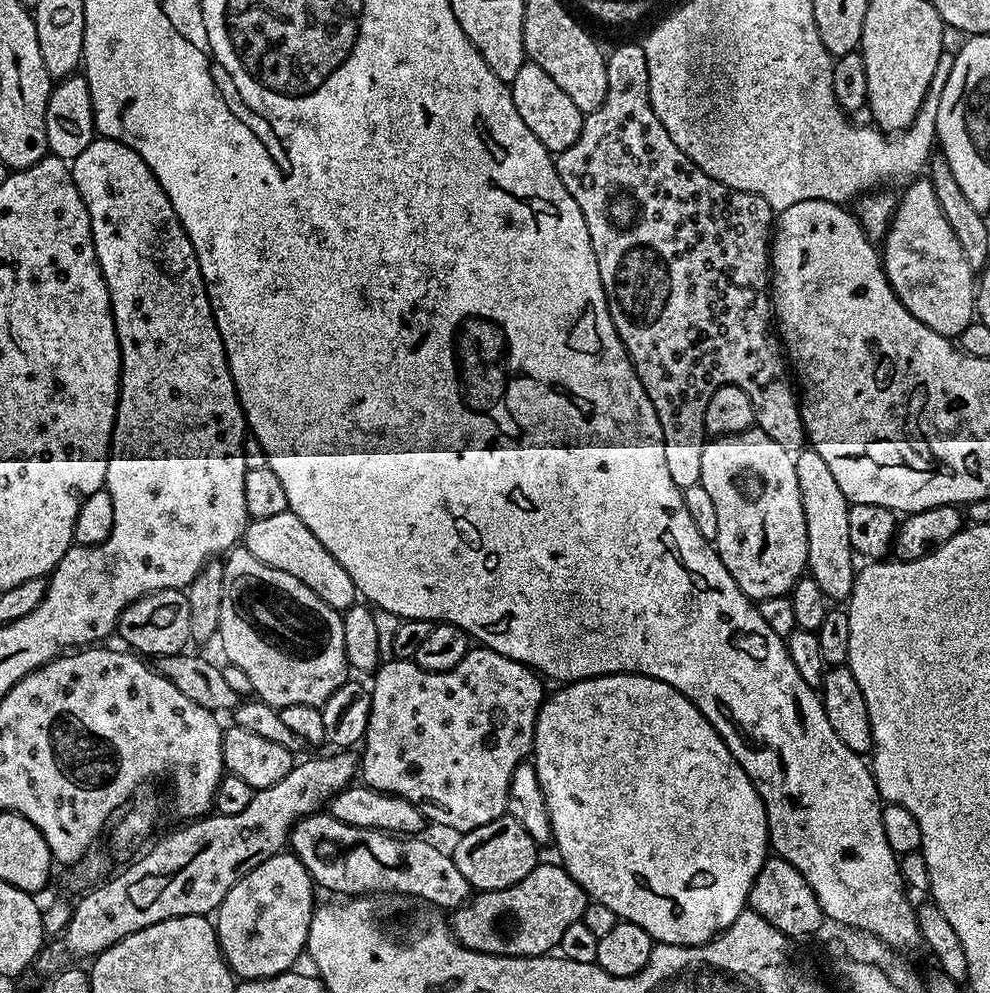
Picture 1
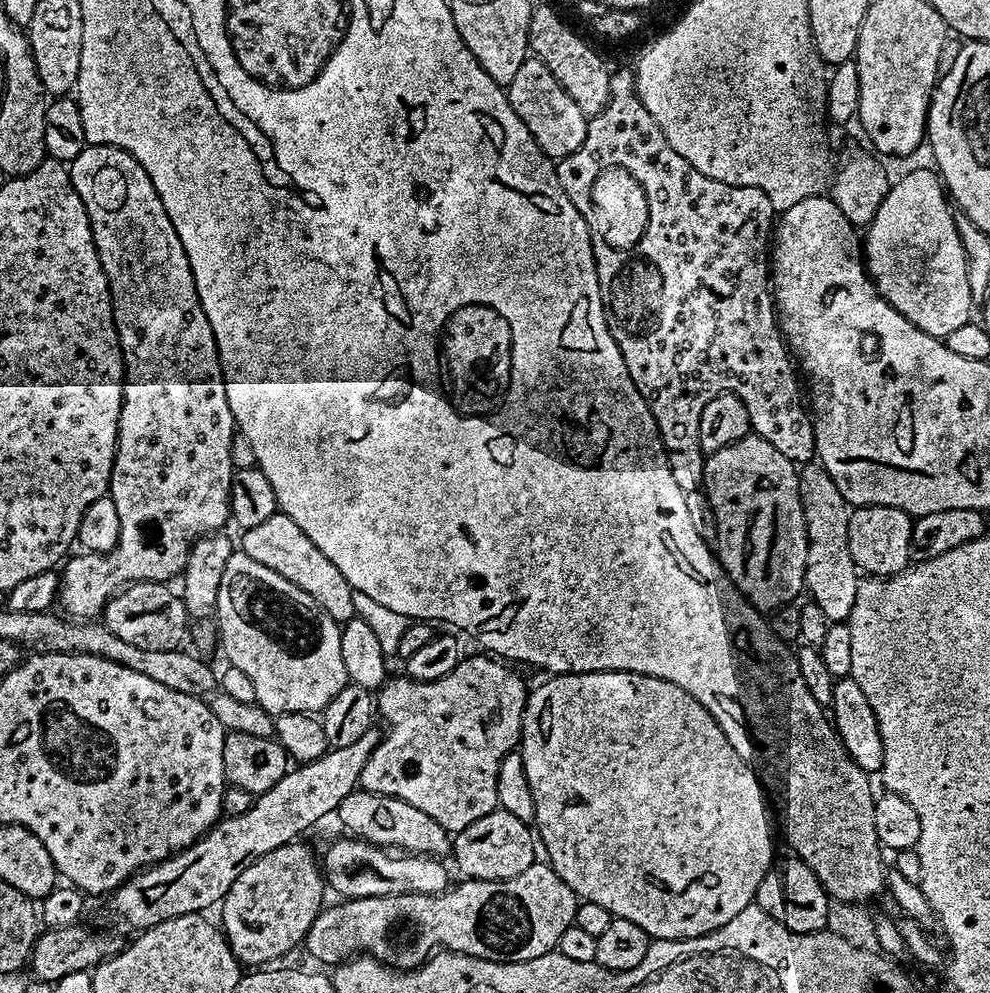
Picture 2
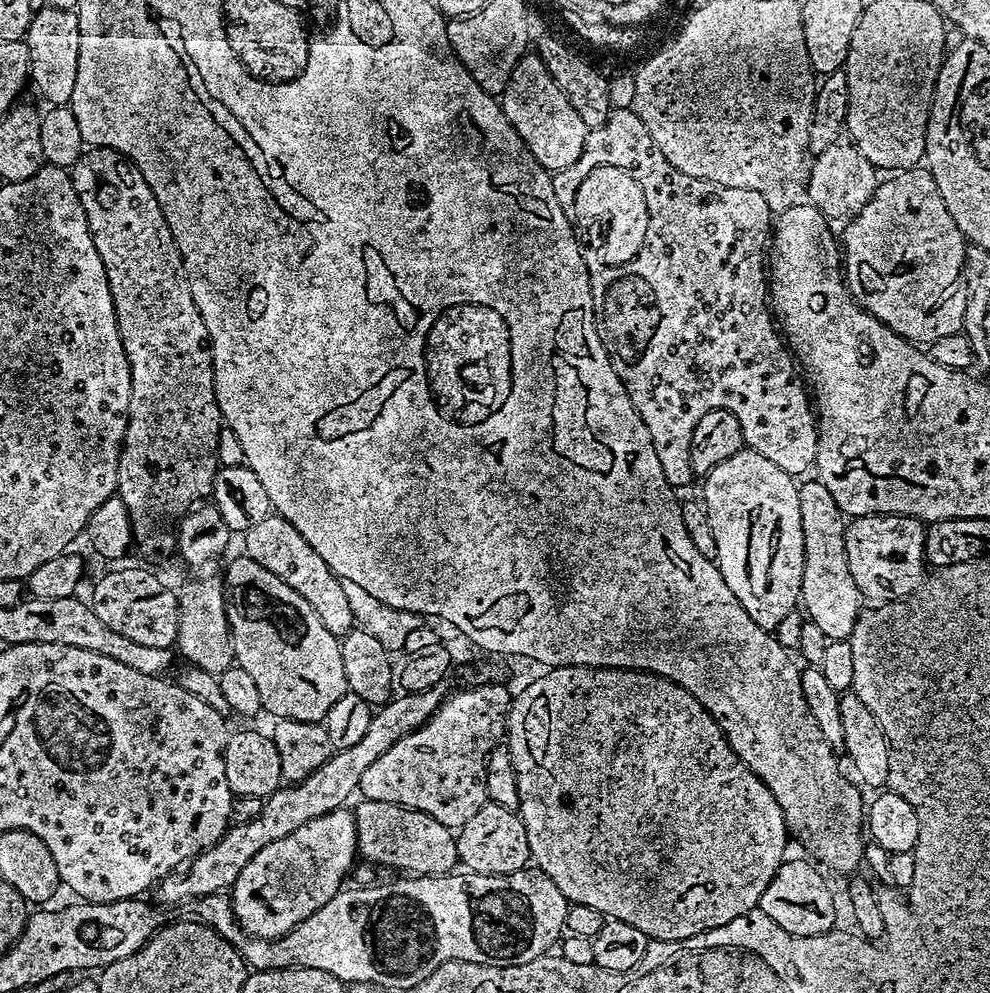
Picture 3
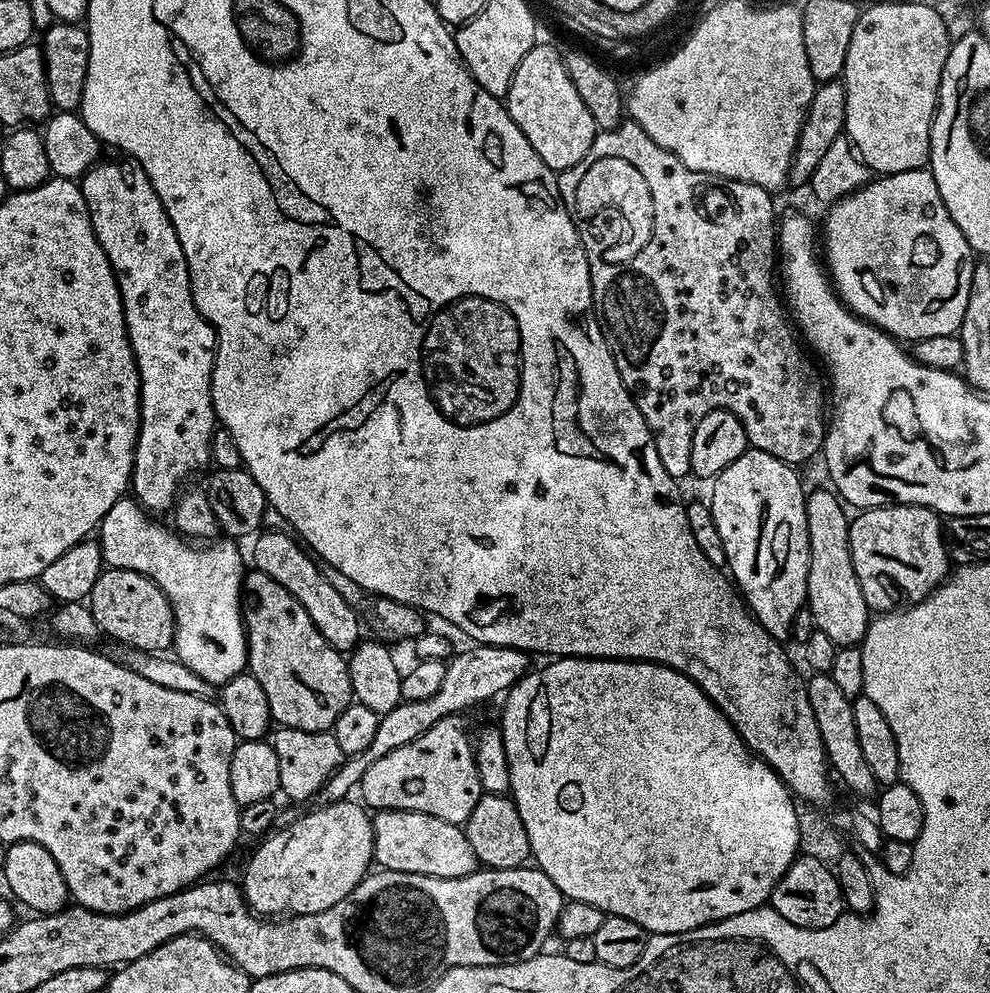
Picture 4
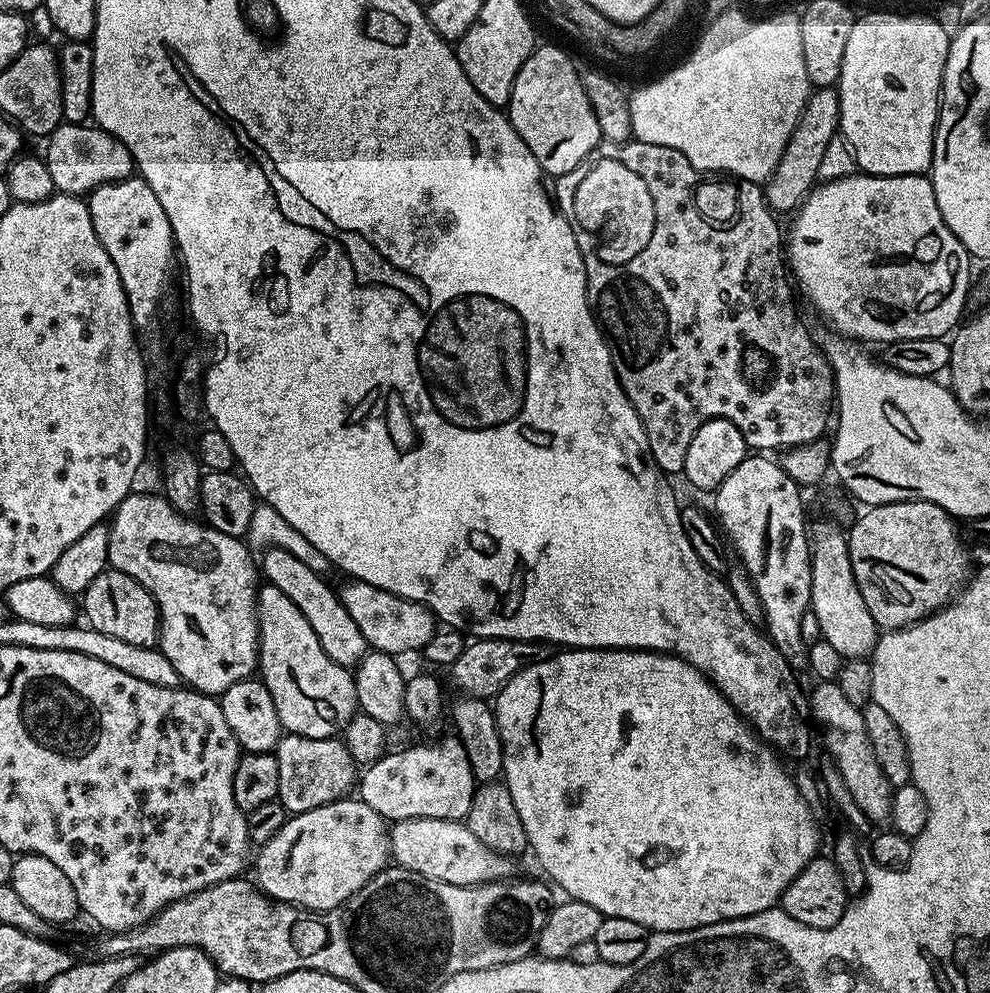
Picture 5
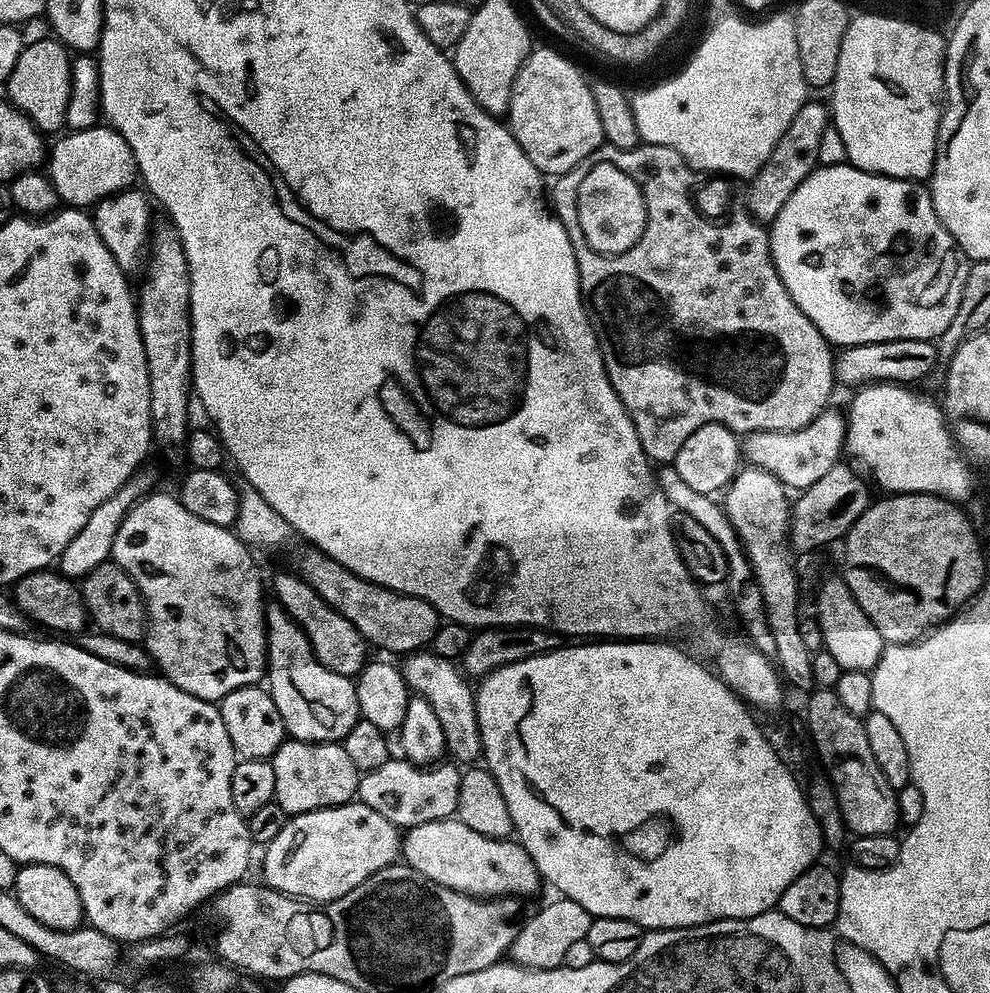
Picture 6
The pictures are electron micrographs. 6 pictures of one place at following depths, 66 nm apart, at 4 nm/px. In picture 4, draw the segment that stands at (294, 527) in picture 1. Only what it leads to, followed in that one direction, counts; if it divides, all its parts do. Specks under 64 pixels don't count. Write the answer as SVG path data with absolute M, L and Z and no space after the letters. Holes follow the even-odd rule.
M284 530L261 531L255 540L256 545L252 548L255 571L274 578L278 586L286 586L286 590L294 594L298 602L302 602L306 614L310 614L310 622L318 626L318 634L322 634L322 638L326 638L326 642L330 642L330 646L339 652L351 653L362 640L360 620L356 617L357 609L347 605L345 599L322 578L319 563L314 559L313 553L295 535Z

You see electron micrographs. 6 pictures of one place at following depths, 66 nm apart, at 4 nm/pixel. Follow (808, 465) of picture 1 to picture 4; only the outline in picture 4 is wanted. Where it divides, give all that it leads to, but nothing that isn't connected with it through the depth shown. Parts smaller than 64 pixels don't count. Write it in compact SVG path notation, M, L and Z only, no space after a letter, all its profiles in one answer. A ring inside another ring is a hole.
M827 487L817 492L807 493L804 505L806 506L806 530L808 531L808 599L806 606L811 610L812 617L818 631L826 634L837 646L856 646L863 640L870 623L870 609L866 598L862 598L862 590L858 586L858 578L854 574L852 555L848 545L849 513L835 491Z

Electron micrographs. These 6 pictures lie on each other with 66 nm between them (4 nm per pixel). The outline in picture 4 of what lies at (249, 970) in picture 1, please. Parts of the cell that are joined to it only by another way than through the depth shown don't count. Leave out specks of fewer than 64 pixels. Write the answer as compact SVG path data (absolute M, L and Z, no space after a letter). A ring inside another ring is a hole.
M352 798L323 806L285 828L277 827L257 843L261 844L249 858L242 879L244 901L253 912L265 918L318 914L342 902L369 875L374 864L369 809Z

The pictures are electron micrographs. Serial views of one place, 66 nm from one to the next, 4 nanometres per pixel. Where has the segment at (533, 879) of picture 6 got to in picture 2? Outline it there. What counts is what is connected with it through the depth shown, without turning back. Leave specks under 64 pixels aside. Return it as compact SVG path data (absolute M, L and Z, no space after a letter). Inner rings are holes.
M357 790L346 794L338 809L339 816L349 837L377 844L382 849L399 850L401 853L415 854L421 858L444 858L449 855L450 833L438 826L438 822L434 822L430 814L414 810L410 802Z

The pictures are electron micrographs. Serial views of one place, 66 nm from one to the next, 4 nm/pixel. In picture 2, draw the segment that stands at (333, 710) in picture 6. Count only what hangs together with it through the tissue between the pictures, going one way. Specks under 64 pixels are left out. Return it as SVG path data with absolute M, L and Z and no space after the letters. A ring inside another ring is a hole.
M233 550L230 554L230 562L226 562L226 570L222 574L222 586L218 586L214 624L218 629L219 647L224 647L224 652L228 655L227 663L231 667L242 670L242 674L246 674L246 678L250 678L250 682L254 682L256 703L264 707L274 718L287 712L323 713L324 707L350 683L346 674L346 662L342 662L341 625L337 624L334 618L330 618L330 614L326 614L320 609L318 602L314 602L314 598L310 598L310 594L306 594L306 590L294 586L294 582L286 582L286 578L282 578L282 574L274 574L274 570L270 570L270 566L262 566L262 562L254 562L254 558L250 558L239 550Z

